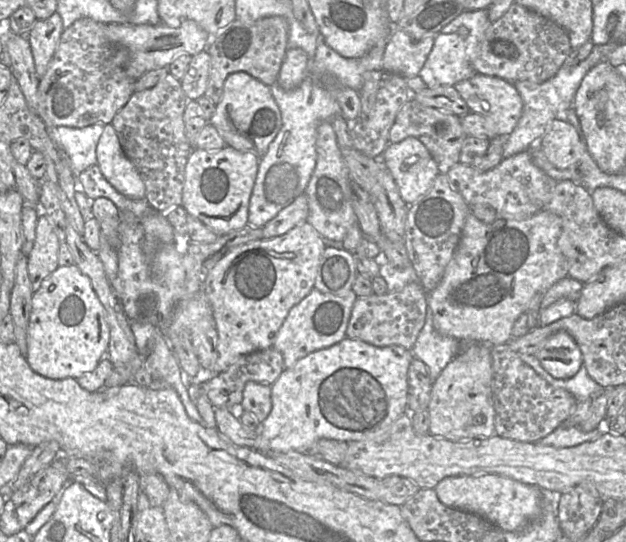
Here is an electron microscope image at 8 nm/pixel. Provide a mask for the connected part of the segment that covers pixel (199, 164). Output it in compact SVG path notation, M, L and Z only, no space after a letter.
M225 146L218 151L193 148L185 167L181 206L219 236L248 224L249 202L260 157Z

